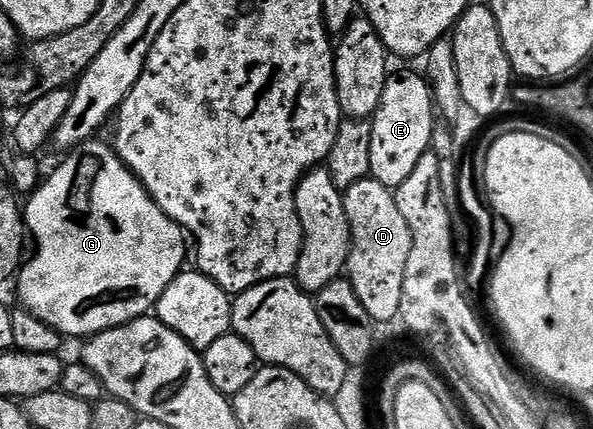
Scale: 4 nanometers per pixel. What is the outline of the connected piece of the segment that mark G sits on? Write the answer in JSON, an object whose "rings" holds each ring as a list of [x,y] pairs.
{"rings":[[[92,139],[80,145],[79,148],[70,150],[67,157],[51,173],[51,178],[44,180],[34,193],[30,194],[25,205],[25,216],[27,219],[27,232],[33,242],[33,252],[26,258],[25,264],[17,274],[19,281],[19,301],[26,312],[33,314],[41,323],[56,329],[64,338],[80,337],[86,339],[94,337],[96,333],[103,333],[106,329],[115,329],[130,321],[136,321],[139,317],[148,316],[154,310],[155,304],[161,299],[165,287],[173,283],[178,273],[184,272],[183,260],[188,260],[189,245],[185,240],[184,230],[157,207],[154,199],[148,195],[147,188],[135,178],[135,174],[128,169],[127,165],[114,151],[110,144],[107,145],[100,139]]]}

